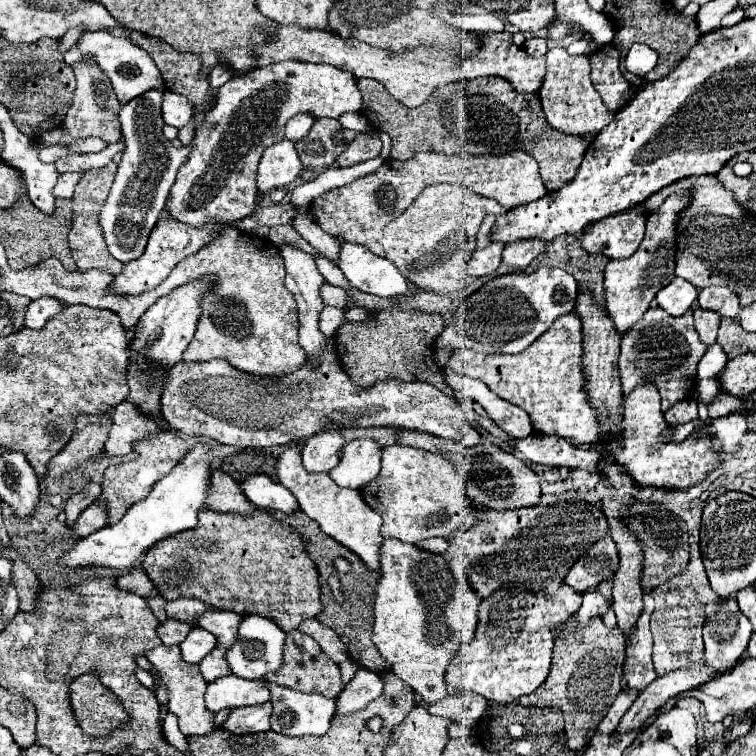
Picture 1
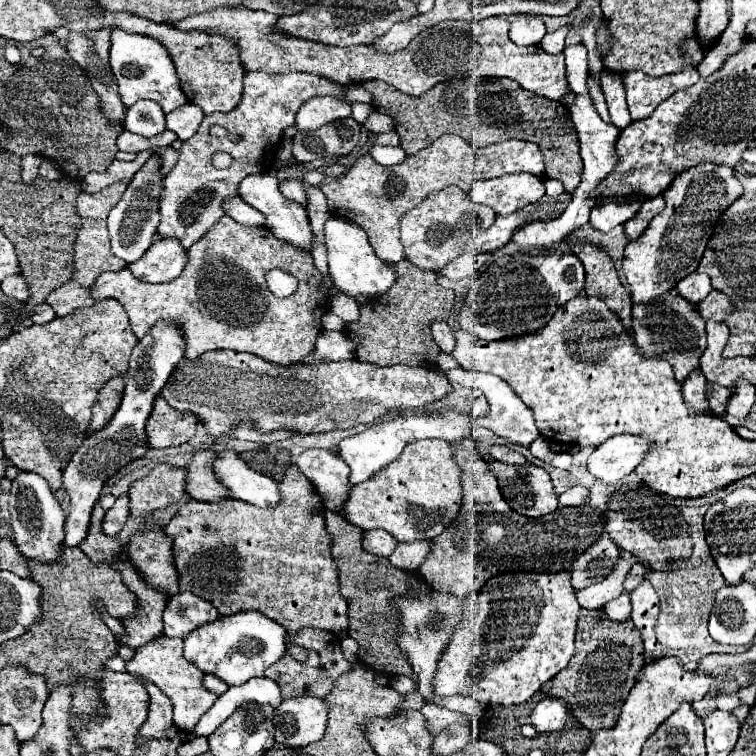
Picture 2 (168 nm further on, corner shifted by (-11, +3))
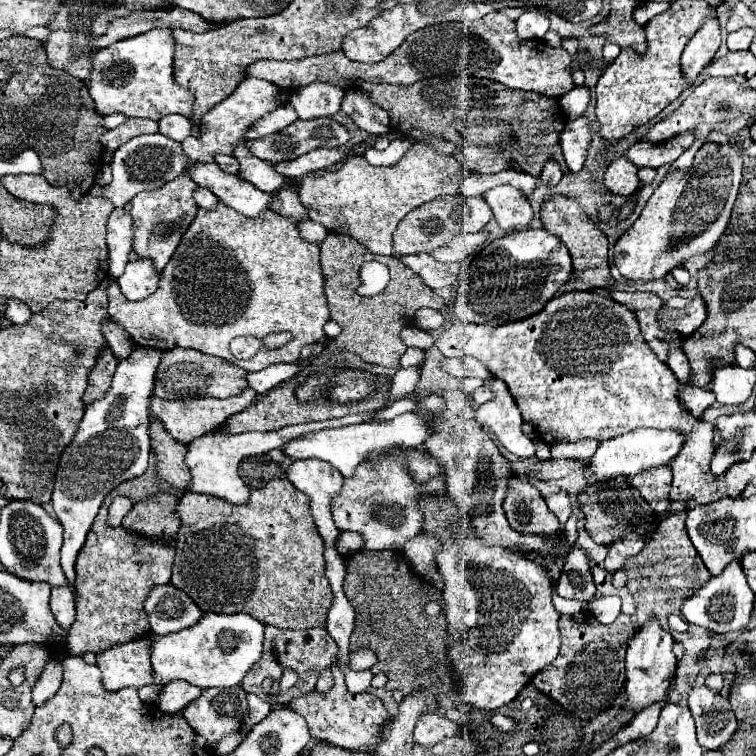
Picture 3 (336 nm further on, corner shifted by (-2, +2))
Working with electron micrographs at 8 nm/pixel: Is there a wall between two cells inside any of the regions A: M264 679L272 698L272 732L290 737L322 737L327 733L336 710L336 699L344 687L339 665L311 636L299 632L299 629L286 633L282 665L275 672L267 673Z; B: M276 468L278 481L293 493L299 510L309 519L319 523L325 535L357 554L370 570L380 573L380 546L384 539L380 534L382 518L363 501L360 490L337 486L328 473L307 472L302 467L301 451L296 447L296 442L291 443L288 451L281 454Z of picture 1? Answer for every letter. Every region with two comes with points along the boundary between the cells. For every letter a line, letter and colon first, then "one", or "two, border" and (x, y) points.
A: two, border (266, 681), (291, 687), (299, 691), (315, 691), (335, 699)
B: one

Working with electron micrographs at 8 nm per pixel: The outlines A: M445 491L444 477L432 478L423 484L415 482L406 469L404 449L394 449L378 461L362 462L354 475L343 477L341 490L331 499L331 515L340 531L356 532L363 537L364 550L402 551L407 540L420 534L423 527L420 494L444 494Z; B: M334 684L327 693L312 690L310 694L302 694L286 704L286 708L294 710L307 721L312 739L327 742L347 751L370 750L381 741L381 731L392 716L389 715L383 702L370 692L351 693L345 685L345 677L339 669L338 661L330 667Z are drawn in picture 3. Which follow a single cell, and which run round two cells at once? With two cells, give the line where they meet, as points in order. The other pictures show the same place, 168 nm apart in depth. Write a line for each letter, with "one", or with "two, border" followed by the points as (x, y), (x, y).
A: one
B: one

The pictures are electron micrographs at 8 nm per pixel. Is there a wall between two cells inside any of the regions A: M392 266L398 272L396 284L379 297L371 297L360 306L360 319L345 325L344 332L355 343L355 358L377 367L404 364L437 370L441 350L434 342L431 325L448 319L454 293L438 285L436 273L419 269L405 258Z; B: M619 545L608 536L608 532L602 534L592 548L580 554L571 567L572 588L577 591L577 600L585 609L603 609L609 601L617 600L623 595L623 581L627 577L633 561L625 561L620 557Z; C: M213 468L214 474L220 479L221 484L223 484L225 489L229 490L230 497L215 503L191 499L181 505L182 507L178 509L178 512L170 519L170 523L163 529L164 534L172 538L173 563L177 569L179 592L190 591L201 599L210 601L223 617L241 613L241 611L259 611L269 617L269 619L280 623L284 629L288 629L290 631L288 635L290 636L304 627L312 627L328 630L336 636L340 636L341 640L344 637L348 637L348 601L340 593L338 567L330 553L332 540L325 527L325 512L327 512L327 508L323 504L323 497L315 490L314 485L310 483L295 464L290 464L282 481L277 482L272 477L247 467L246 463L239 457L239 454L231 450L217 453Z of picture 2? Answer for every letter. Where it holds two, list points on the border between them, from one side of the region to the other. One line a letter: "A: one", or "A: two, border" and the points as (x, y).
A: one
B: two, border (621, 560), (601, 580), (577, 592)
C: two, border (279, 482), (278, 488), (282, 498), (273, 506), (260, 507), (250, 502), (230, 497)

